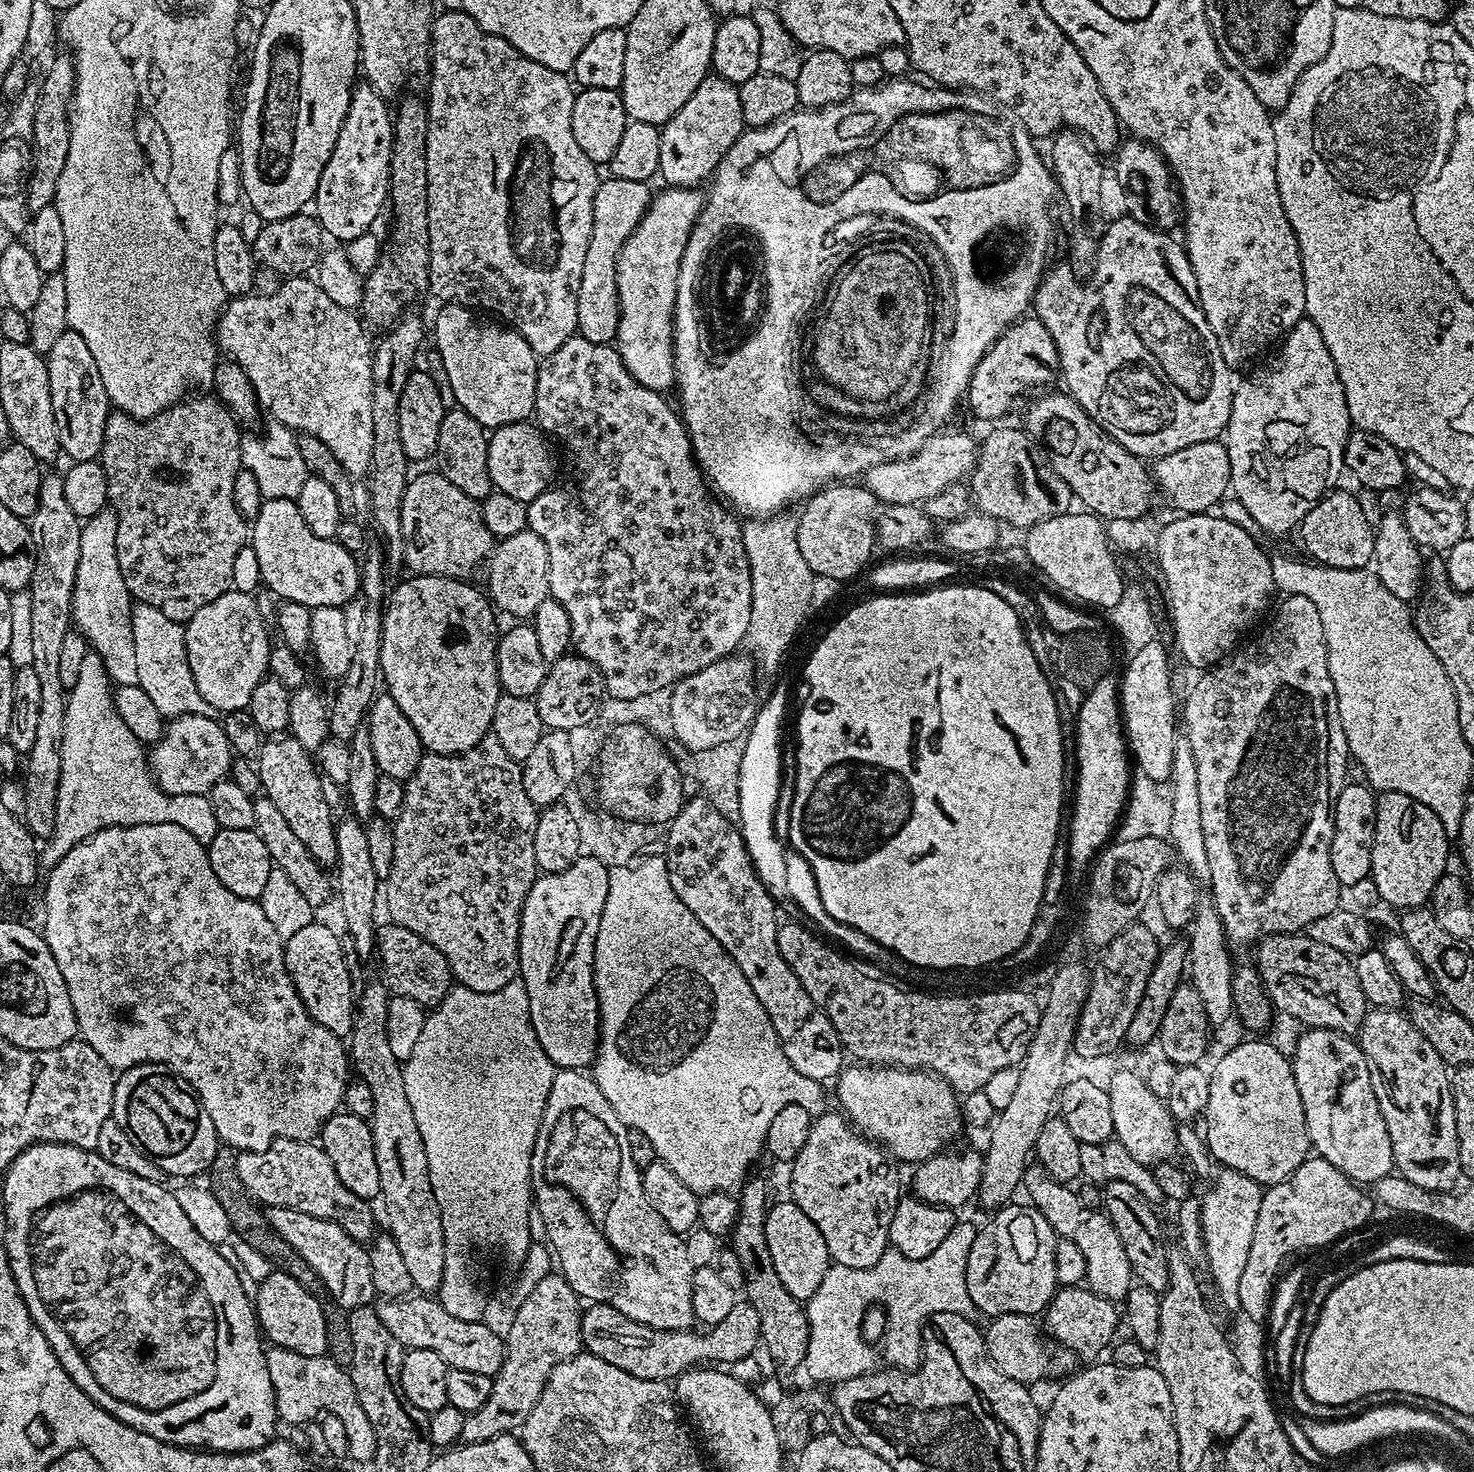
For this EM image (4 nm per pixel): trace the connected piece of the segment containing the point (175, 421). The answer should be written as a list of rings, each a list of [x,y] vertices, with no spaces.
[[[192,394],[187,398],[182,398],[176,404],[172,404],[148,420],[136,420],[119,410],[109,411],[104,430],[104,441],[98,457],[106,474],[108,507],[118,518],[118,569],[122,572],[123,581],[126,582],[126,590],[129,591],[133,601],[157,607],[163,614],[166,614],[166,617],[181,625],[190,618],[194,618],[194,614],[198,614],[198,610],[202,610],[202,606],[210,606],[210,602],[214,602],[214,598],[230,591],[233,587],[231,579],[233,577],[235,555],[250,540],[249,521],[239,512],[238,506],[234,502],[234,480],[242,469],[240,463],[241,425],[238,423],[236,416],[232,415],[220,400],[213,398],[211,395],[209,395],[210,397],[196,395],[200,394]]]

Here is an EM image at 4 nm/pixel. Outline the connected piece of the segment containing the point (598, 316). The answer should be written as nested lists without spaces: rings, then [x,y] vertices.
[[[612,176],[601,179],[594,194],[594,230],[590,230],[590,246],[586,249],[586,263],[582,265],[582,286],[578,286],[576,331],[586,338],[586,342],[612,344],[616,339],[620,317],[616,263],[626,238],[634,234],[652,202],[654,192],[648,187],[645,182],[630,182],[630,178]]]

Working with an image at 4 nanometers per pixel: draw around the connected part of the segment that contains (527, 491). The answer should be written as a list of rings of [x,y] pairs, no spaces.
[[[532,422],[507,424],[495,429],[488,438],[488,465],[493,489],[527,502],[553,487],[556,464],[552,461],[552,448],[547,439],[549,437]]]

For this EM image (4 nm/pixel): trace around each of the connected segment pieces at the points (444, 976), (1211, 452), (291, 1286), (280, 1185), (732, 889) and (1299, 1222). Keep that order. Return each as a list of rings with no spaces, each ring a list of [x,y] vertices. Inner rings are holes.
[[[384,922],[375,929],[375,951],[380,958],[380,968],[384,971],[382,980],[387,984],[387,988],[392,996],[409,996],[414,1002],[418,1002],[420,1007],[431,1010],[436,1005],[441,1004],[446,998],[446,994],[451,992],[454,987],[452,971],[438,946],[430,946],[426,938],[418,938],[414,930],[406,930],[406,926],[398,926],[391,922]]]
[[[1223,439],[1207,440],[1206,442],[1194,442],[1194,446],[1186,446],[1186,450],[1174,450],[1174,454],[1166,454],[1159,457],[1151,465],[1150,471],[1156,481],[1157,489],[1166,499],[1172,500],[1172,504],[1180,514],[1204,514],[1212,508],[1225,495],[1230,492],[1232,479],[1230,478],[1230,454],[1228,445]]]
[[[269,1271],[269,1276],[254,1288],[254,1307],[256,1323],[259,1324],[263,1339],[269,1345],[286,1350],[294,1350],[294,1354],[303,1356],[323,1356],[328,1351],[326,1346],[326,1318],[322,1314],[322,1306],[318,1306],[318,1298],[310,1294],[290,1274]]]
[[[275,1139],[264,1152],[237,1151],[235,1157],[238,1178],[242,1178],[242,1186],[253,1201],[268,1208],[288,1207],[316,1218],[335,1220],[356,1241],[368,1242],[373,1239],[377,1231],[373,1205],[342,1186],[319,1143]]]
[[[703,794],[685,799],[680,813],[666,828],[670,886],[674,886],[674,894],[678,894],[682,906],[718,938],[726,954],[734,958],[738,970],[746,974],[746,982],[750,982],[750,990],[754,990],[758,1002],[762,1002],[762,1010],[766,1010],[770,1026],[774,1026],[774,1034],[778,1034],[782,1054],[790,1058],[790,1066],[794,1066],[798,1074],[806,1074],[806,1078],[835,1081],[846,1064],[838,1030],[834,1030],[830,1018],[814,1006],[810,994],[802,990],[802,982],[794,978],[794,970],[786,966],[786,958],[778,954],[777,901],[756,873],[741,829],[727,818]]]
[[[1319,1158],[1305,1160],[1285,1180],[1271,1185],[1262,1198],[1262,1210],[1258,1210],[1258,1226],[1254,1226],[1254,1242],[1250,1242],[1250,1258],[1246,1258],[1246,1270],[1242,1270],[1242,1278],[1238,1282],[1239,1311],[1245,1312],[1249,1321],[1267,1321],[1274,1281],[1285,1267],[1284,1259],[1295,1252],[1304,1252],[1307,1248],[1324,1248],[1327,1244],[1334,1243],[1339,1236],[1362,1227],[1372,1216],[1372,1206],[1374,1207],[1373,1197],[1361,1185],[1330,1162]]]

